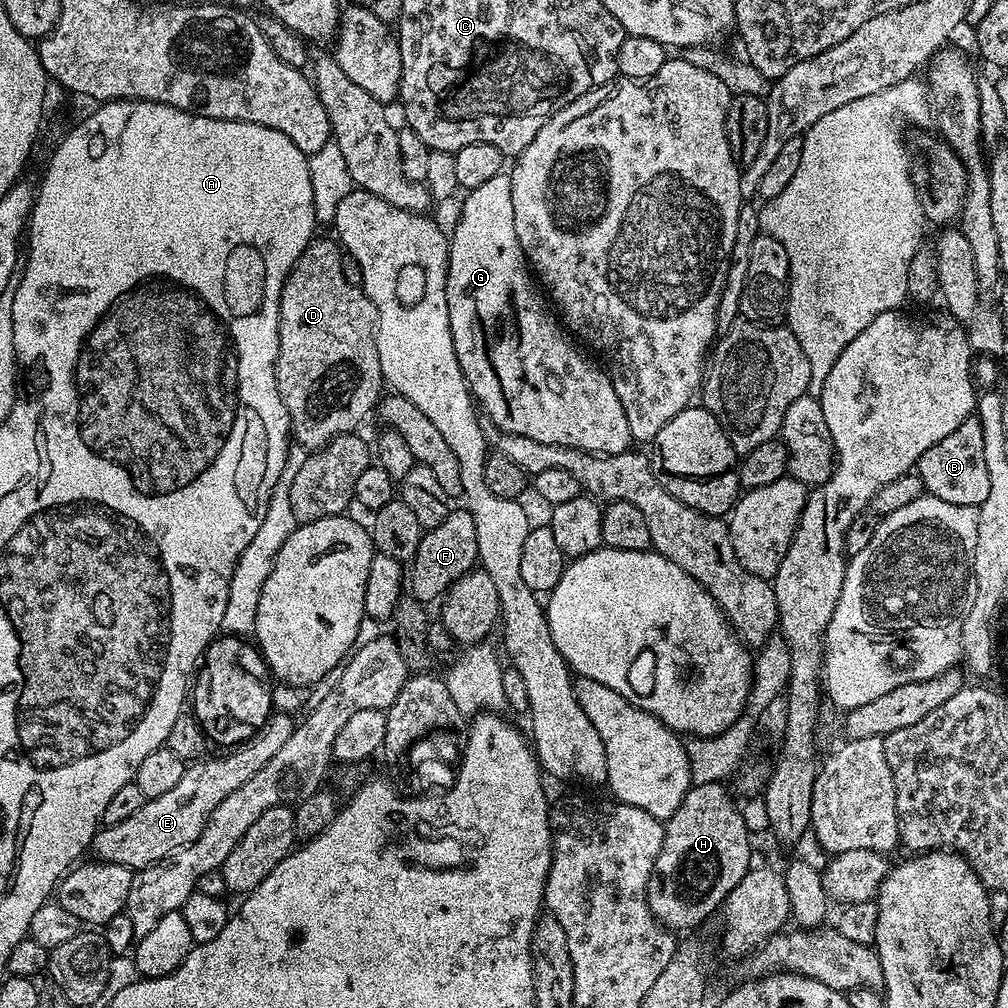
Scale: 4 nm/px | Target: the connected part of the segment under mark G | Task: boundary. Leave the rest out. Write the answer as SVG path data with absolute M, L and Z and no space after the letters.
M501 174L490 178L483 186L471 189L465 196L468 197L465 198L464 205L460 208L460 217L456 220L456 229L450 232L448 241L446 302L450 314L450 330L452 331L454 350L458 354L458 362L462 371L464 371L466 382L472 390L477 405L482 409L483 415L487 419L493 420L503 432L518 434L522 438L534 438L534 442L546 442L547 444L557 444L567 448L577 448L583 452L595 452L598 456L613 456L629 451L634 444L630 434L630 422L626 422L622 402L618 402L618 394L614 394L614 386L610 382L607 371L561 327L555 315L552 317L548 313L548 308L550 309L549 301L546 299L545 293L538 287L537 281L530 271L528 259L524 256L522 246L514 234L514 198L512 197L511 175Z

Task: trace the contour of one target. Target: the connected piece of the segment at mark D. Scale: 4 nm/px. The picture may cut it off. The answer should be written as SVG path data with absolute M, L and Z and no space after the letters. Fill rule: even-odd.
M320 236L313 237L313 239L307 244L306 250L302 250L302 254L298 258L298 262L292 267L292 272L286 278L286 282L282 286L282 298L280 299L280 321L278 322L278 358L276 359L276 365L274 366L274 374L276 375L276 385L278 386L278 394L282 394L282 402L286 406L286 410L288 411L288 417L290 418L290 422L292 423L292 436L294 437L295 443L300 444L305 448L305 450L315 450L318 448L326 447L335 436L344 436L348 432L356 432L359 429L359 424L363 422L364 419L367 418L368 415L373 415L374 409L379 405L382 399L382 391L380 392L380 388L383 389L385 387L384 375L382 374L382 362L378 362L378 342L376 341L376 332L380 329L380 319L378 318L378 310L374 306L374 302L370 302L370 298L368 295L364 293L363 287L358 284L351 284L350 282L346 282L346 274L342 274L342 249L339 243L332 239L328 238L320 238Z

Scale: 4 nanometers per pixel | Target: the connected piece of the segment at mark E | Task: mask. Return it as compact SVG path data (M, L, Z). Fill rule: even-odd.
M272 714L245 743L233 747L227 753L229 756L216 756L213 760L201 758L189 763L178 786L173 786L159 798L145 800L142 810L130 814L130 818L101 827L97 831L90 845L91 851L96 851L95 859L139 870L149 868L154 862L166 858L166 854L176 848L194 842L198 834L202 834L218 802L234 794L234 790L238 790L242 782L247 782L252 775L258 774L258 770L262 770L262 766L266 766L266 762L270 762L270 758L278 754L278 749L285 744L286 738L290 738L293 727L291 715Z

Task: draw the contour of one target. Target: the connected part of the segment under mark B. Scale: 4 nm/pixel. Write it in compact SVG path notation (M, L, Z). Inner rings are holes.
M970 418L954 430L954 434L946 434L942 442L934 442L926 454L922 454L918 465L918 475L924 483L924 491L934 498L942 498L942 502L954 502L954 506L979 506L986 502L986 497L990 495L990 474L986 470L986 445L982 438L982 426L980 421Z

